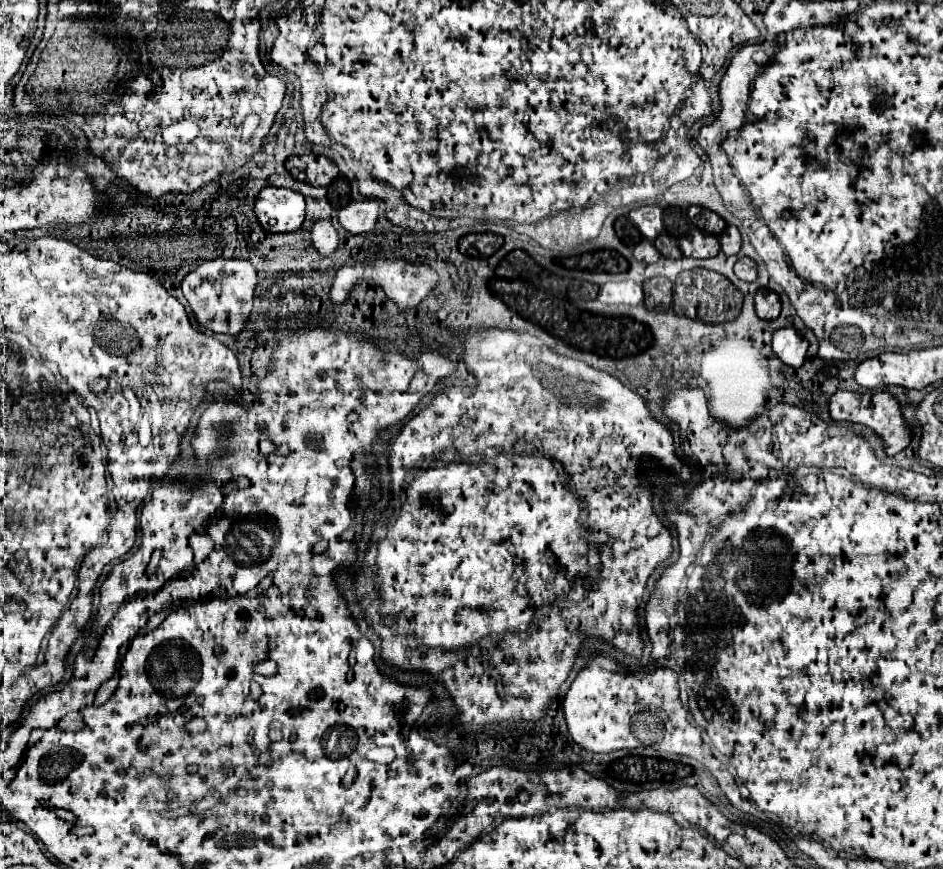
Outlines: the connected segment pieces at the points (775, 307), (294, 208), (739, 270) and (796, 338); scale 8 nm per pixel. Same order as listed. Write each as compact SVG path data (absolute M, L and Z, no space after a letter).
M757 289L755 295L755 307L757 307L757 315L765 321L777 319L779 311L781 311L781 301L779 295L771 289Z
M267 187L257 195L255 213L269 233L297 231L305 219L305 199L299 191Z
M739 257L735 263L735 275L741 281L755 281L757 279L757 265L749 257Z
M783 327L773 335L773 353L789 367L801 367L809 341L793 327Z

